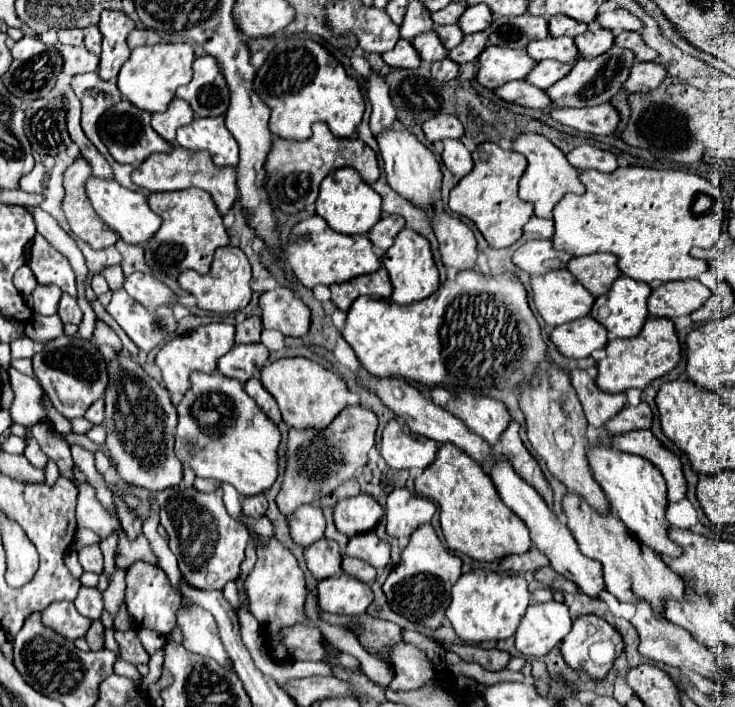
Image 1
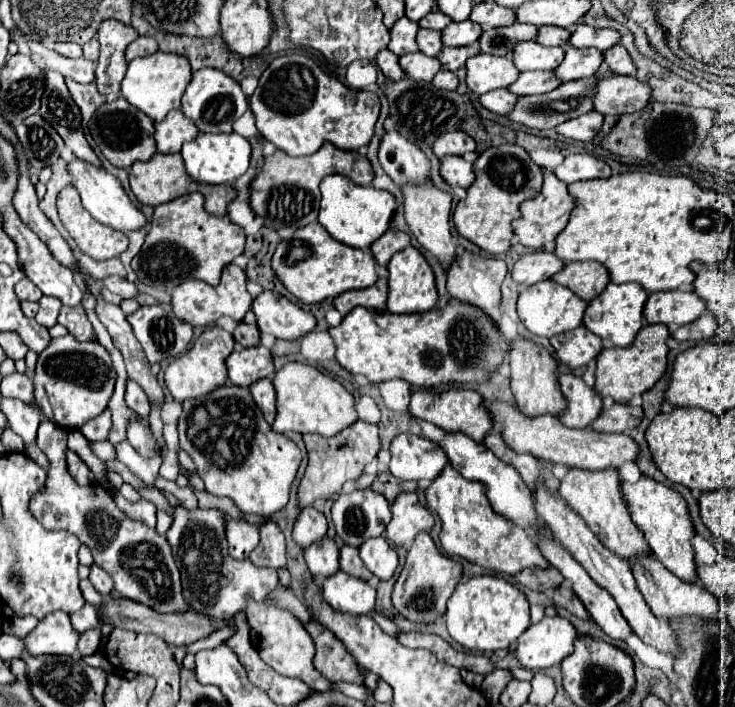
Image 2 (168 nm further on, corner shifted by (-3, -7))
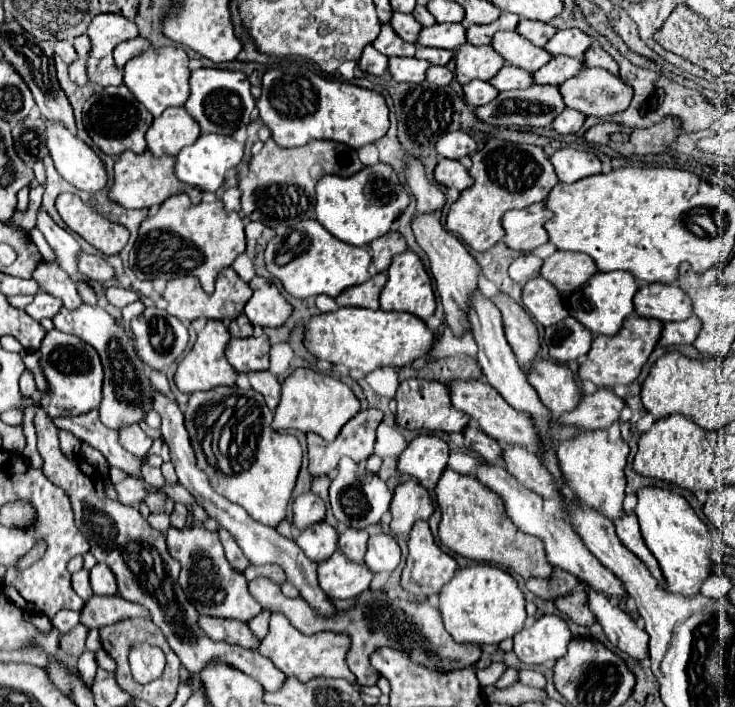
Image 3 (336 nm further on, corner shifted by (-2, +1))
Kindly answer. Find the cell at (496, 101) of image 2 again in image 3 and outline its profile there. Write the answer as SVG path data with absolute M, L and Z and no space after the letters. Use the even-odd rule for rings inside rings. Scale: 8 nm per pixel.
M472 80L470 84L464 84L462 86L462 92L464 92L464 100L470 108L478 108L478 106L484 106L488 104L490 100L496 98L496 90L490 88L488 82L482 82L482 80Z

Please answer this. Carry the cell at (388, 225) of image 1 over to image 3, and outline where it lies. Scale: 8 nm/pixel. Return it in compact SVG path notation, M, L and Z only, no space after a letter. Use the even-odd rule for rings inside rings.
M388 232L386 236L370 242L372 250L372 266L376 272L384 272L392 264L392 256L402 254L406 250L406 240L398 232Z

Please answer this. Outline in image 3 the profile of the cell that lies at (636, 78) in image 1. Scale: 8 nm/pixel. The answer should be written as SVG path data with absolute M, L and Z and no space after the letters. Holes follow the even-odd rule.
M582 68L582 72L578 72L576 76L572 76L566 82L562 82L558 86L558 90L562 92L562 100L564 100L566 108L578 110L584 116L598 116L598 118L606 118L606 116L626 110L630 104L630 98L632 98L632 88L628 84L624 84L618 76L612 76L610 72L606 72L602 68Z

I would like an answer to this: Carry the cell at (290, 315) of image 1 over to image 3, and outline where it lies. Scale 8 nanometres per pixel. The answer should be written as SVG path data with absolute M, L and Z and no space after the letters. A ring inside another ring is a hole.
M252 278L250 288L254 290L252 298L244 306L244 314L254 326L280 326L292 314L292 306L284 300L280 290L268 282L268 278Z

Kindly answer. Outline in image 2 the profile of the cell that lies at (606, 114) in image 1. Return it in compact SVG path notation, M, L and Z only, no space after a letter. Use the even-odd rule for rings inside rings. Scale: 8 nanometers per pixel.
M587 112L579 118L573 118L573 120L559 124L557 132L561 136L567 136L567 138L573 138L579 142L589 142L601 130L603 120L605 120L605 116L599 116L599 112Z

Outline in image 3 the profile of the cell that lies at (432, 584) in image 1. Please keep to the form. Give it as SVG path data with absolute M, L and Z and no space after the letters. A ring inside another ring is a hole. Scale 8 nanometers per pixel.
M418 520L414 528L410 530L410 540L408 540L408 564L402 574L402 586L412 592L418 600L424 600L428 594L438 594L438 590L454 576L458 564L452 556L448 556L444 550L440 550L434 542L434 536L430 532L430 526L426 520Z

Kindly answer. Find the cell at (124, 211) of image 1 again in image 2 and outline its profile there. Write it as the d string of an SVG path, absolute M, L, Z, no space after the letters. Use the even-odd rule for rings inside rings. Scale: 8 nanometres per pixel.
M75 158L69 164L69 174L73 178L73 186L79 190L81 194L81 202L83 208L101 224L119 230L119 232L133 232L133 230L141 230L147 226L147 218L145 214L131 202L131 198L127 196L127 192L123 190L121 182L111 176L105 168L95 168L93 164L87 164L79 158Z

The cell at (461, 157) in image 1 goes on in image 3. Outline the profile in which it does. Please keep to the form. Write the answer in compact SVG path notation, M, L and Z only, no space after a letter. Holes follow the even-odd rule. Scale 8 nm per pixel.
M442 158L434 168L434 180L446 188L456 188L458 192L472 186L472 176L458 160Z

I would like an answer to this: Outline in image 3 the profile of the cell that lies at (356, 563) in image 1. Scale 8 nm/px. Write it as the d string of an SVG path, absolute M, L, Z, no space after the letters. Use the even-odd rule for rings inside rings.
M348 528L342 532L340 540L338 540L338 548L354 562L362 564L364 562L364 554L366 554L366 542L368 542L368 532L366 530L356 530L356 528Z

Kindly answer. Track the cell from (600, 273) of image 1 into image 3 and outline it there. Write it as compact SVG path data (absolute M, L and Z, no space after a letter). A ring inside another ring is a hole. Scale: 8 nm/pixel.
M556 250L548 256L540 268L540 276L554 284L562 294L582 286L590 276L596 274L596 264L582 252Z

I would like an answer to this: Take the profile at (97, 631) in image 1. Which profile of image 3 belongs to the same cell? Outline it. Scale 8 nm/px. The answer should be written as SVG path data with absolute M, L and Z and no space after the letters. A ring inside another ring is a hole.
M82 624L74 626L70 632L60 636L60 650L64 650L66 654L72 654L72 656L80 656L86 650L84 648L86 634L88 634L88 630Z

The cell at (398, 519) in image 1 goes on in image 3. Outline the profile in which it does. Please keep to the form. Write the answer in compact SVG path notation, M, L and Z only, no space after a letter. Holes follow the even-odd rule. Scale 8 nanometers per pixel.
M408 480L394 490L392 506L390 506L390 514L392 514L390 530L394 534L406 536L414 526L414 522L428 520L432 512L434 512L434 504L430 492L422 488L416 480Z

